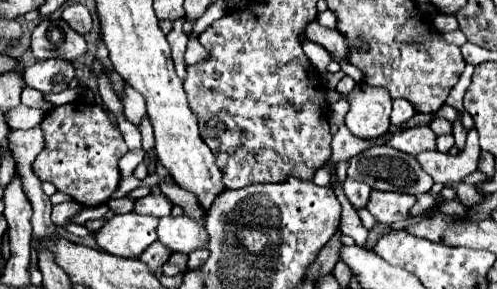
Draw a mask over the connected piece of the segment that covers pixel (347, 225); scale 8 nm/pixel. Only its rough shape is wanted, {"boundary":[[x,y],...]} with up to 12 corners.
{"boundary":[[331,171],[331,187],[342,207],[341,231],[365,249],[367,229]]}

